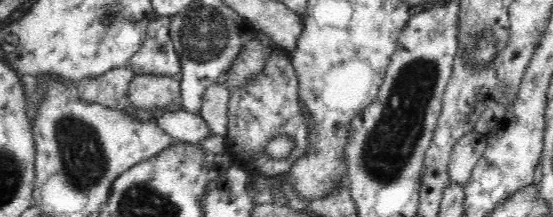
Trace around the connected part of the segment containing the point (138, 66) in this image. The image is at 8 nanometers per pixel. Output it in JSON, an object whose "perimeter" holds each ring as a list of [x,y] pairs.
{"perimeter":[[[158,16],[147,28],[144,43],[129,60],[128,66],[135,76],[174,76],[181,74],[181,64],[170,39],[170,17]]]}

